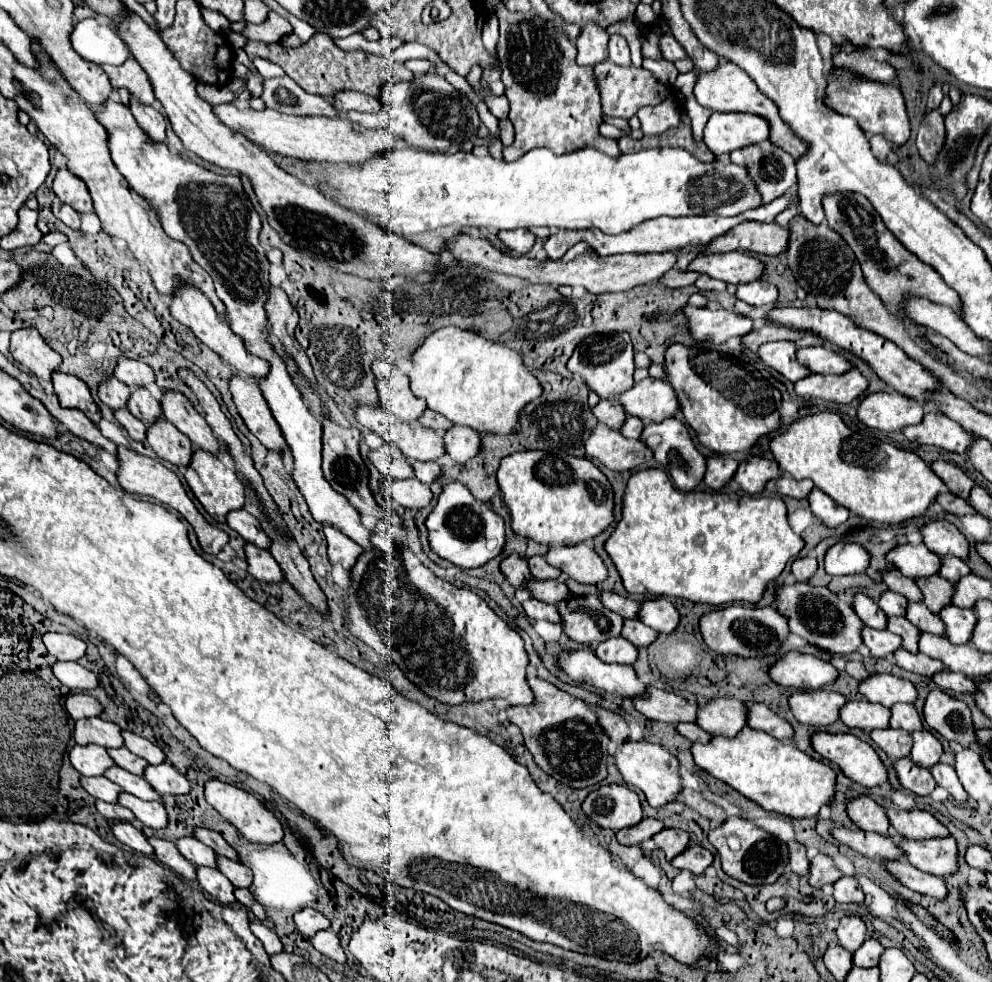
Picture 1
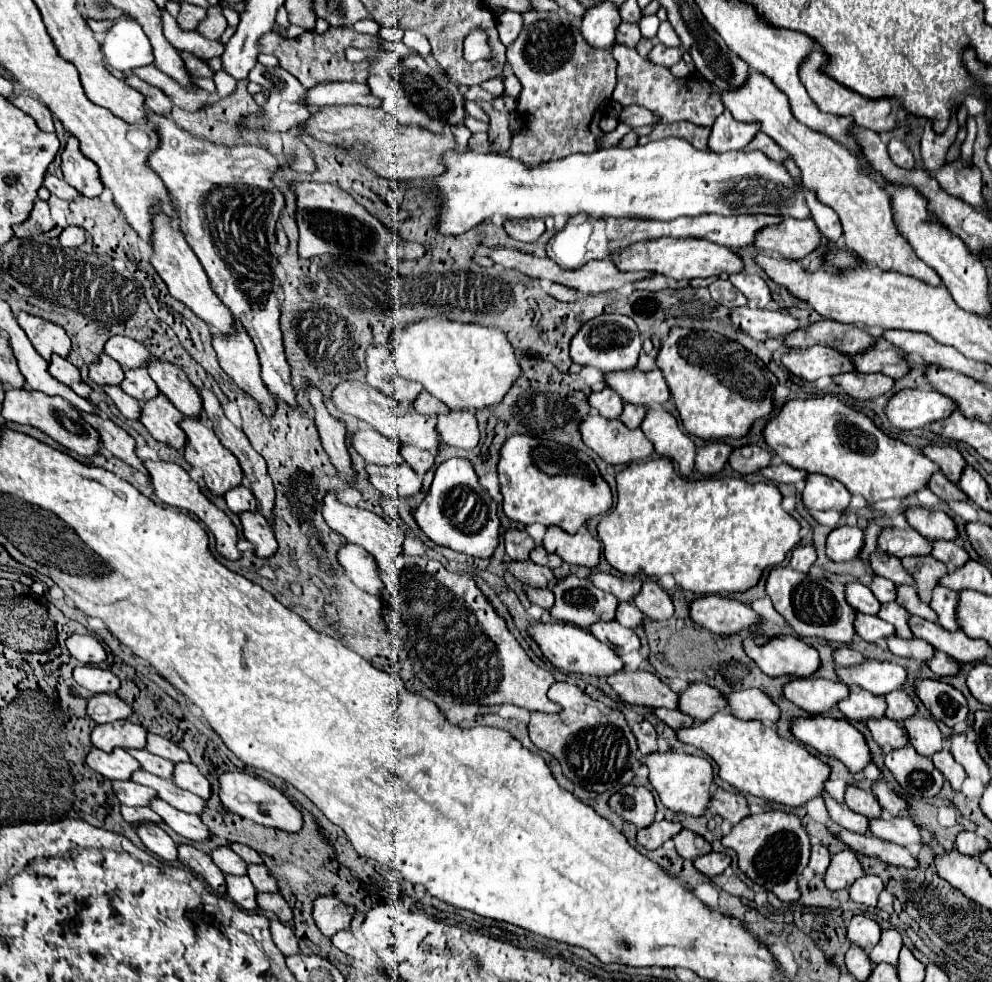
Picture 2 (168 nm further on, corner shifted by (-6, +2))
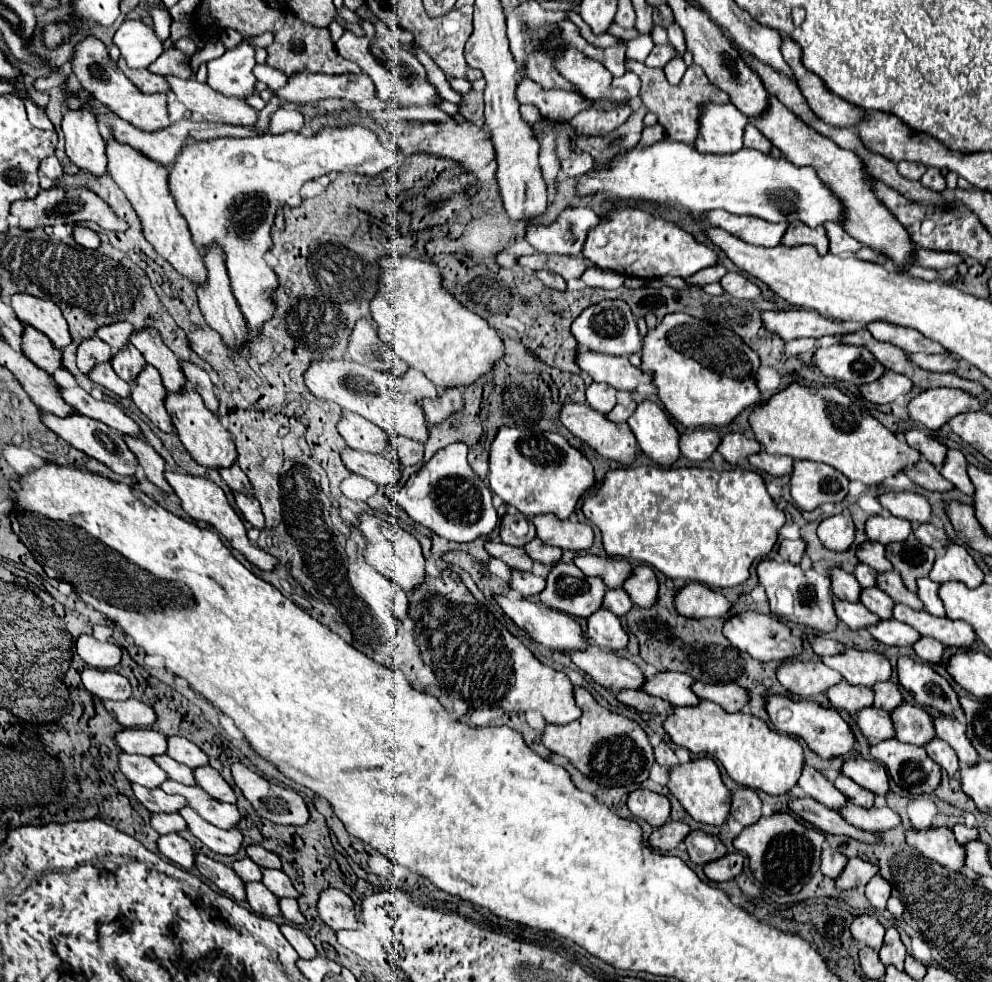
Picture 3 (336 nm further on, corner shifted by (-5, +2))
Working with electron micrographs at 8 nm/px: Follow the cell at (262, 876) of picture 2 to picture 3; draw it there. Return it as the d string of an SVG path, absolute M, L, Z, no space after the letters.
M262 868L262 884L278 898L296 898L298 892L292 886L290 878L282 870L272 870L272 868Z

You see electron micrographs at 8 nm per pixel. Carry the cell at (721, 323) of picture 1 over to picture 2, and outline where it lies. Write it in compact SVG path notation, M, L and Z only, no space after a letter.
M735 308L731 312L731 322L741 328L745 334L749 334L755 340L769 340L779 338L795 332L801 328L801 322L793 318L789 312L781 310L769 310L769 308Z

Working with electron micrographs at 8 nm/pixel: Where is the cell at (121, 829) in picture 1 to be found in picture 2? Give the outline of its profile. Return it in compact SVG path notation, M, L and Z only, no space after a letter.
M139 824L137 832L139 832L141 840L145 842L145 846L155 856L159 856L167 862L177 860L177 842L165 830L161 830L157 824Z

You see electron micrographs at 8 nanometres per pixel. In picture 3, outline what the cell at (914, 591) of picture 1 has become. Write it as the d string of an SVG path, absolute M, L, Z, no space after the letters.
M866 540L864 544L860 544L860 546L856 548L856 556L858 556L858 560L860 560L862 564L872 566L876 572L892 570L890 562L884 558L884 556L886 556L884 546L878 544L878 542L870 542L870 540Z

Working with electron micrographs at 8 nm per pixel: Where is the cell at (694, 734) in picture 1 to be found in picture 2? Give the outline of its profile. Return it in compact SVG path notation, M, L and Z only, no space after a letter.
M651 708L651 712L659 718L659 720L663 720L667 726L671 726L673 730L677 730L677 728L683 728L683 726L689 726L693 720L689 718L689 716L685 716L683 712L679 712L679 710L667 710L667 708Z

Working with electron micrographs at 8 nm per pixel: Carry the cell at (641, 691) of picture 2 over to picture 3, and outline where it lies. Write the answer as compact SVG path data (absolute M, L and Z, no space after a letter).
M590 646L588 650L574 652L570 656L572 656L572 662L582 672L586 672L588 676L592 676L594 682L602 684L612 692L624 690L624 688L642 690L646 682L646 676L634 662L620 658L616 654L602 652L598 646Z

